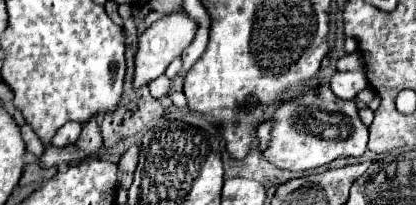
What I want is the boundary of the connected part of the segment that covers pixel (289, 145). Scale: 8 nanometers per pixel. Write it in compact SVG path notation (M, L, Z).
M317 84L303 96L289 98L273 116L275 130L265 158L279 168L307 170L329 164L341 156L361 156L367 150L367 126L359 118L357 104L337 98L329 86Z

